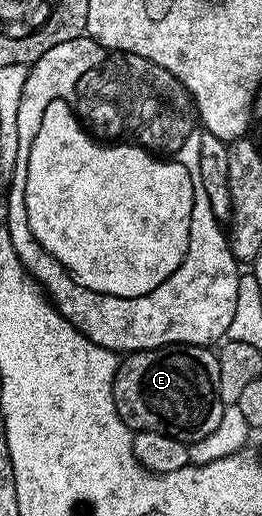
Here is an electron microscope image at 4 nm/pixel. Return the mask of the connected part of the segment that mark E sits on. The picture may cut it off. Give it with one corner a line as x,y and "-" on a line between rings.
176,345
130,352
120,362
113,381
113,401
117,405
117,413
121,421
125,421
125,425
131,428
132,432
161,433
180,439
185,444
209,436
209,433
220,424
225,406
219,396
219,356
211,350
210,346

